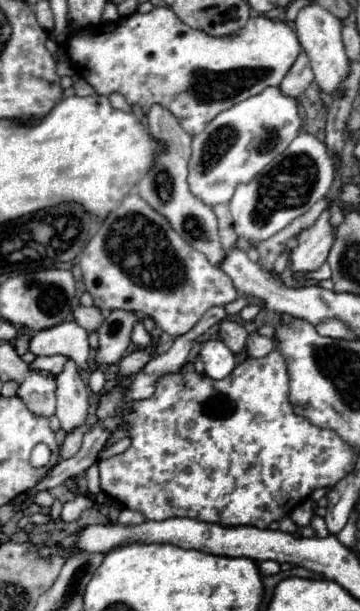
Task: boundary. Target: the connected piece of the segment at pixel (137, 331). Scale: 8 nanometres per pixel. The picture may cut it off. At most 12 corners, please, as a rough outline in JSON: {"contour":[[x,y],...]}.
{"contour":[[135,324],[131,340],[139,348],[153,350],[153,336]]}

